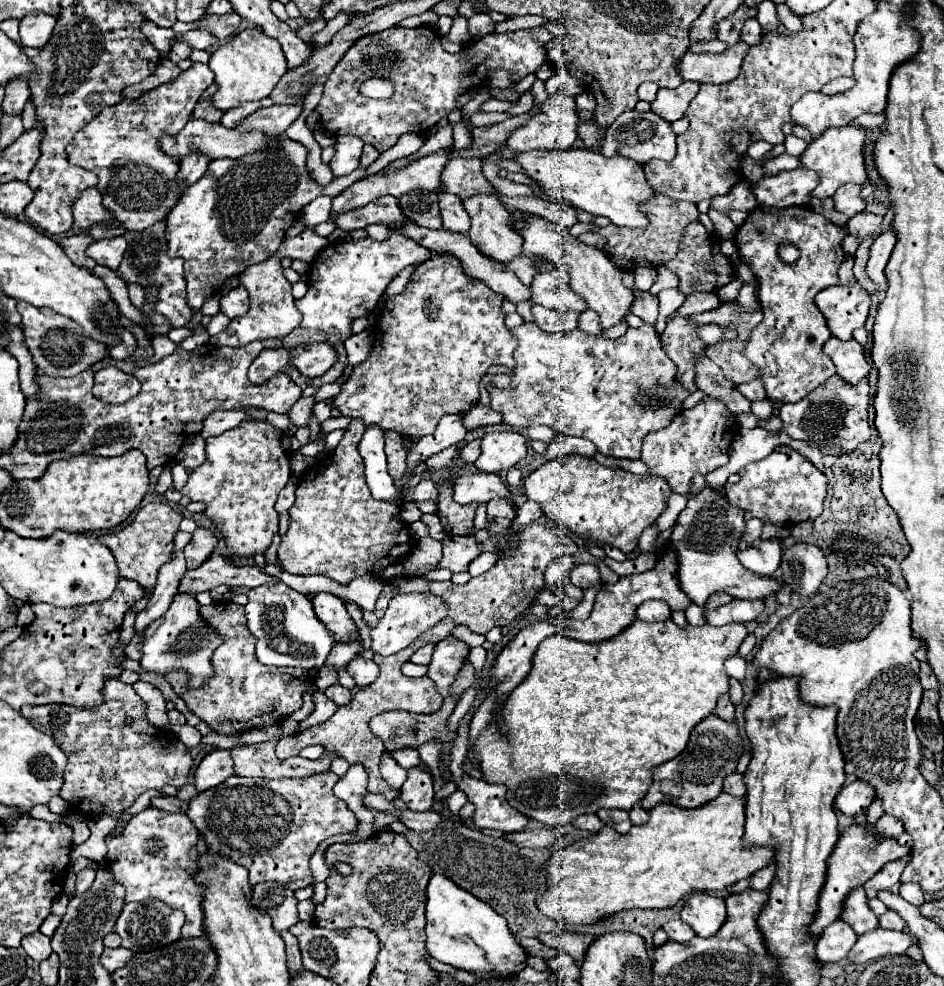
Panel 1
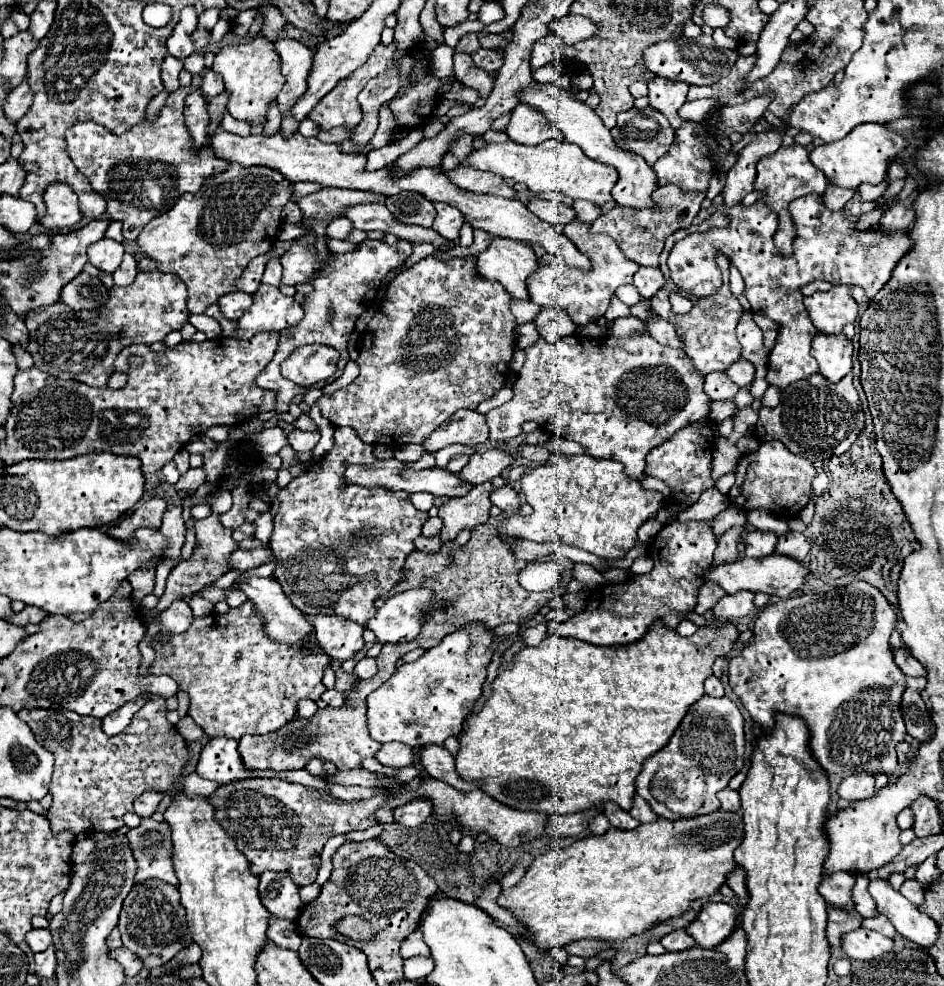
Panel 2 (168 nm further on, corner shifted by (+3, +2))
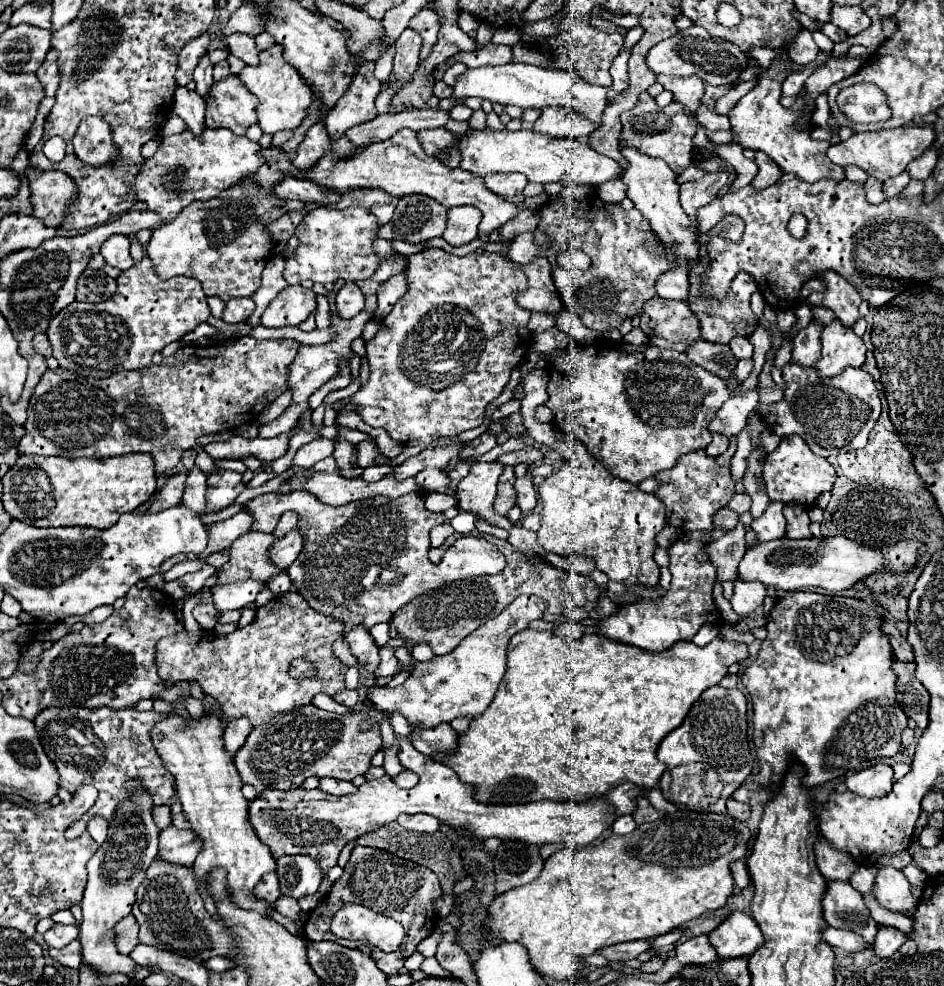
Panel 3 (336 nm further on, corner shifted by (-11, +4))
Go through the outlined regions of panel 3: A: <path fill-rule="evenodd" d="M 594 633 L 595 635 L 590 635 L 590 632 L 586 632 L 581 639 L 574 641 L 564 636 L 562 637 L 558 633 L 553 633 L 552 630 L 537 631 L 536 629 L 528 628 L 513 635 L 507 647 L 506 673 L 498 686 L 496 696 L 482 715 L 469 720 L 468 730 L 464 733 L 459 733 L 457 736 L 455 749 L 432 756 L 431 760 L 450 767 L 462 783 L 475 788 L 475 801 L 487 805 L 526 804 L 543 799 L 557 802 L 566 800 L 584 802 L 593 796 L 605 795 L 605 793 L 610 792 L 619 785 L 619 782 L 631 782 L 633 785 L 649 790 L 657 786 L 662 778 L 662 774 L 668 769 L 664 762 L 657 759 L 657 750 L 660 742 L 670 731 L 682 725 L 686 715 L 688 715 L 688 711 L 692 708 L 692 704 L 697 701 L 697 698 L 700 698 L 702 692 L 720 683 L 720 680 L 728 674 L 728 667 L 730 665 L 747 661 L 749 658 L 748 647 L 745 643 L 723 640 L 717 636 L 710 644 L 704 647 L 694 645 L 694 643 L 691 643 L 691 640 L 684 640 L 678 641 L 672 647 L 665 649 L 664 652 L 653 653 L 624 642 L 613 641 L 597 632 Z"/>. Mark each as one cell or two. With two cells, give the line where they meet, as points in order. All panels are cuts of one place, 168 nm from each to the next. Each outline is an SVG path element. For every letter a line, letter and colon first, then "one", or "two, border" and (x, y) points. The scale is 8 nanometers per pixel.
A: one

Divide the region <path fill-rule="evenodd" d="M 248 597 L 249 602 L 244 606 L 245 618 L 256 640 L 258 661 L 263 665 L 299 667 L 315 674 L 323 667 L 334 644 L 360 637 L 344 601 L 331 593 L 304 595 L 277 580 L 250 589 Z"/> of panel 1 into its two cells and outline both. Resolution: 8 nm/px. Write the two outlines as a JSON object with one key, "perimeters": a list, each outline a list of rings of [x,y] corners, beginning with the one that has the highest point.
{"perimeters":[[[[277,580],[276,582],[264,583],[259,587],[248,591],[249,602],[245,607],[245,618],[247,627],[253,633],[256,640],[256,654],[258,661],[266,666],[276,666],[285,668],[301,668],[309,670],[315,674],[318,669],[323,667],[327,657],[333,648],[334,639],[331,633],[328,633],[325,625],[318,621],[313,604],[310,600],[311,596],[297,593],[285,585],[285,583]]],[[[320,592],[312,595],[310,600],[318,621],[333,635],[334,644],[355,641],[360,637],[359,629],[340,597]]]]}

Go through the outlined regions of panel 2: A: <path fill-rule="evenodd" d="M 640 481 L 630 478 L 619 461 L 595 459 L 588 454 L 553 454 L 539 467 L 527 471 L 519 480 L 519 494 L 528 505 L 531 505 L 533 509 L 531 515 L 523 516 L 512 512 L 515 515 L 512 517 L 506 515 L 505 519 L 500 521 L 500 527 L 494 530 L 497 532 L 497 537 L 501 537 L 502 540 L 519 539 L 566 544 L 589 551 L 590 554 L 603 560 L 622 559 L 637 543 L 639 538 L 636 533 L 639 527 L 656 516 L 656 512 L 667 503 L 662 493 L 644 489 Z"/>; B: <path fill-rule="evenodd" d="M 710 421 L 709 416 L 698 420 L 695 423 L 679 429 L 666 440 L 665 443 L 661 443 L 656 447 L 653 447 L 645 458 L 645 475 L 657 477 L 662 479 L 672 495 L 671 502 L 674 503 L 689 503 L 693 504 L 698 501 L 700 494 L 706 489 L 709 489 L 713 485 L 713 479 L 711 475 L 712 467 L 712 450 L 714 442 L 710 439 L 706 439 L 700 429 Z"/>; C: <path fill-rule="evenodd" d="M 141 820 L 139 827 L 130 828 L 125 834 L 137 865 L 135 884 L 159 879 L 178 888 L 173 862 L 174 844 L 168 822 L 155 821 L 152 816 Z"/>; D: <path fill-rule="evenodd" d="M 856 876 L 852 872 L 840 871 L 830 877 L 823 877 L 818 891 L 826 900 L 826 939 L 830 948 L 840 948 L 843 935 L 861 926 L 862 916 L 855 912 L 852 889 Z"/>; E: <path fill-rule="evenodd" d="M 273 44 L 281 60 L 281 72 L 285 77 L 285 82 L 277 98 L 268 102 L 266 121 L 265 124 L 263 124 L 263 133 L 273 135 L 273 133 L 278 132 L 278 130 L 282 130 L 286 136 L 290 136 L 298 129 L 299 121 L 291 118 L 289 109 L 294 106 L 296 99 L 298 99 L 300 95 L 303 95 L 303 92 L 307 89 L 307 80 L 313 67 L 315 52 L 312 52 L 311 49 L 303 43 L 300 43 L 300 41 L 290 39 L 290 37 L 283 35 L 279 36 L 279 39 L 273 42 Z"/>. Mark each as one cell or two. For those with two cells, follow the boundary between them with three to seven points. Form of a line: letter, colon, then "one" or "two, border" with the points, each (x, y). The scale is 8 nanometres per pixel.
A: one
B: one
C: one
D: two, border (827, 906), (841, 908), (854, 912)
E: two, border (277, 98), (276, 103), (280, 112), (281, 129)

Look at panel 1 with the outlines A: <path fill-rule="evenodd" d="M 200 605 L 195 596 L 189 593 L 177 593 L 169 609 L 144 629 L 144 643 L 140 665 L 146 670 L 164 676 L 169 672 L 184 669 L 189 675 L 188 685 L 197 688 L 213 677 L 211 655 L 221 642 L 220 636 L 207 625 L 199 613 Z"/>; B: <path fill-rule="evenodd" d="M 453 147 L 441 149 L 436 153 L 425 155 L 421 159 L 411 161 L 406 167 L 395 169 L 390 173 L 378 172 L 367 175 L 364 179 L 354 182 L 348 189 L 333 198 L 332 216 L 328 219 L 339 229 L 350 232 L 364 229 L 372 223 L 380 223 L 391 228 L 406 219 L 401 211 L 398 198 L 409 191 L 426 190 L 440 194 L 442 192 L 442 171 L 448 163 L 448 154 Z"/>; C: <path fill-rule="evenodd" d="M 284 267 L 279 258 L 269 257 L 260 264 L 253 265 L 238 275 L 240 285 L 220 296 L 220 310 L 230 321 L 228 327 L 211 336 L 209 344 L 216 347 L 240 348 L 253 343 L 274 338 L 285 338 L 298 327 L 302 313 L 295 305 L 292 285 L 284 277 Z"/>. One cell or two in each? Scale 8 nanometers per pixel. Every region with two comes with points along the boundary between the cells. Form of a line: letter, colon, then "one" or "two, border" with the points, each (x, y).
A: one
B: two, border (397, 198), (389, 194), (381, 195), (365, 204), (332, 215)
C: two, border (240, 283), (248, 293), (249, 305), (245, 314), (232, 319)

